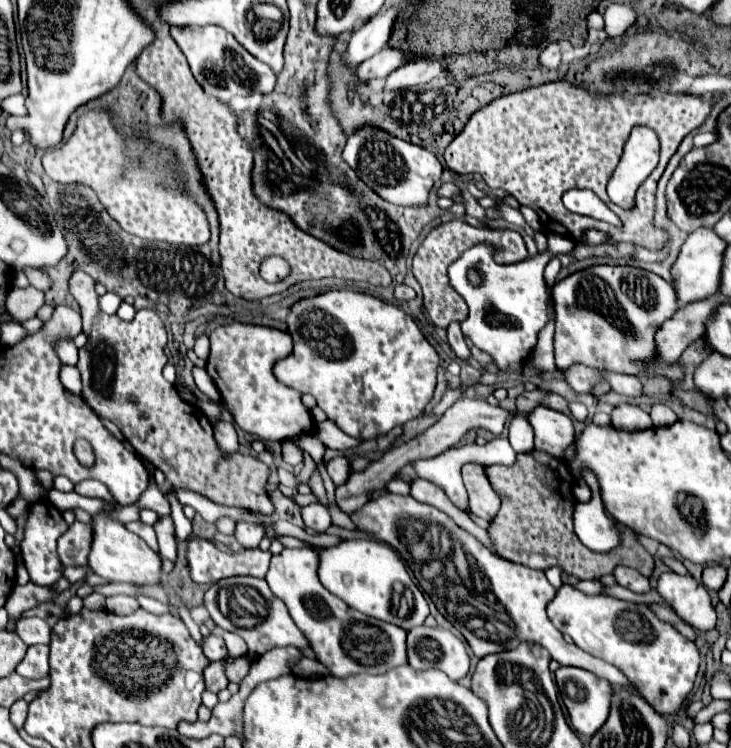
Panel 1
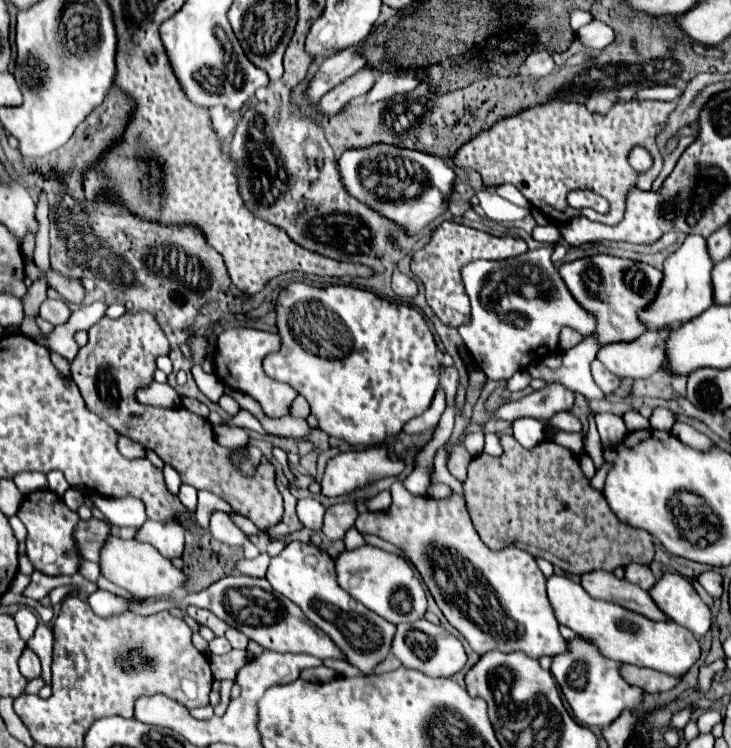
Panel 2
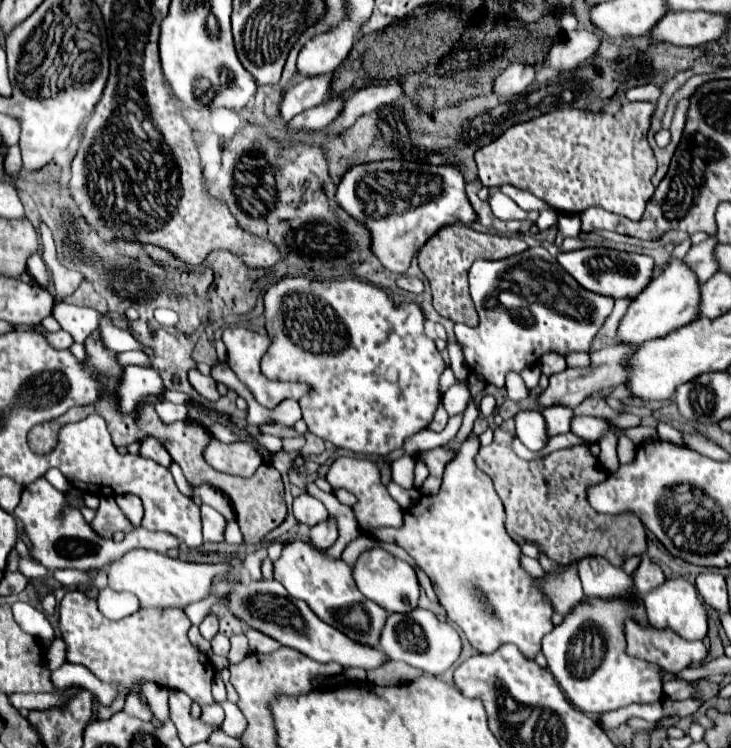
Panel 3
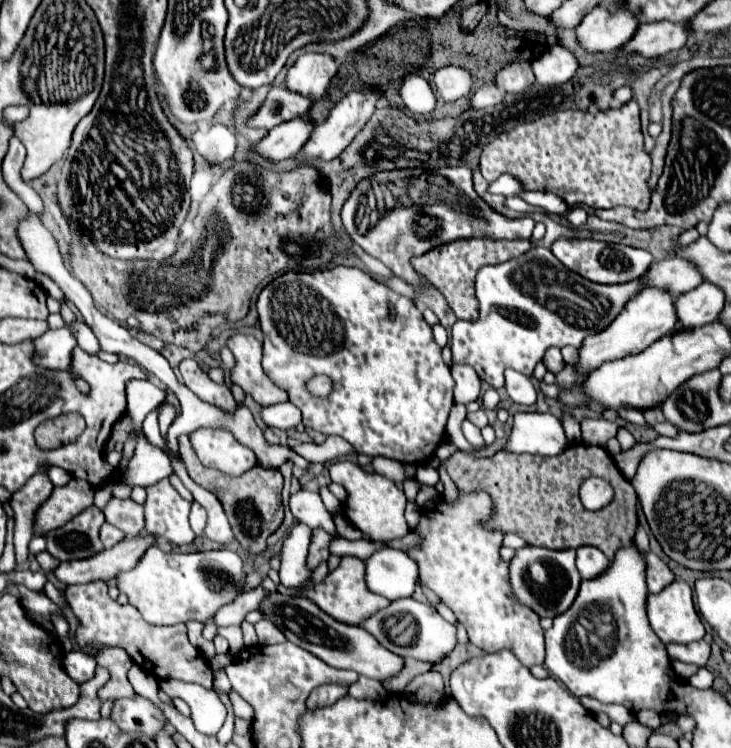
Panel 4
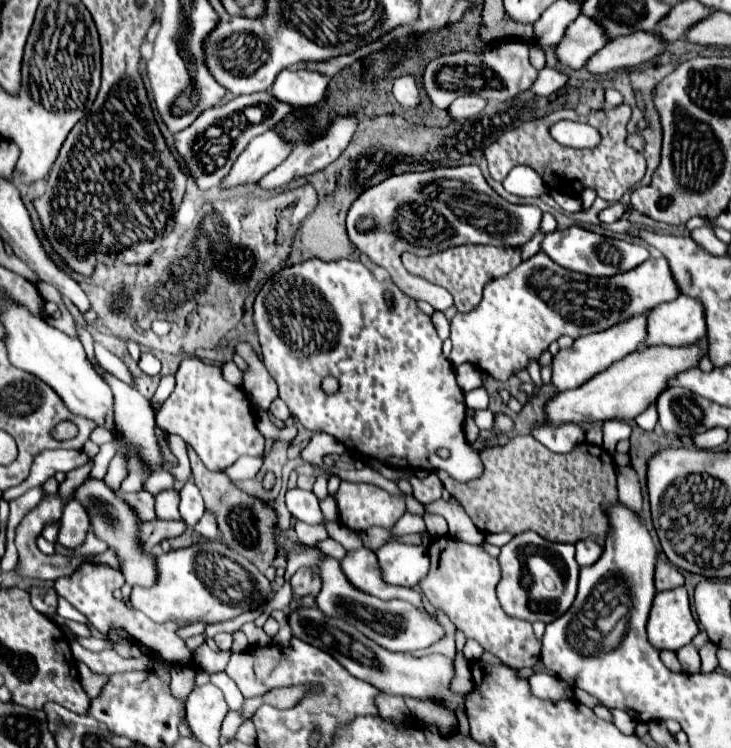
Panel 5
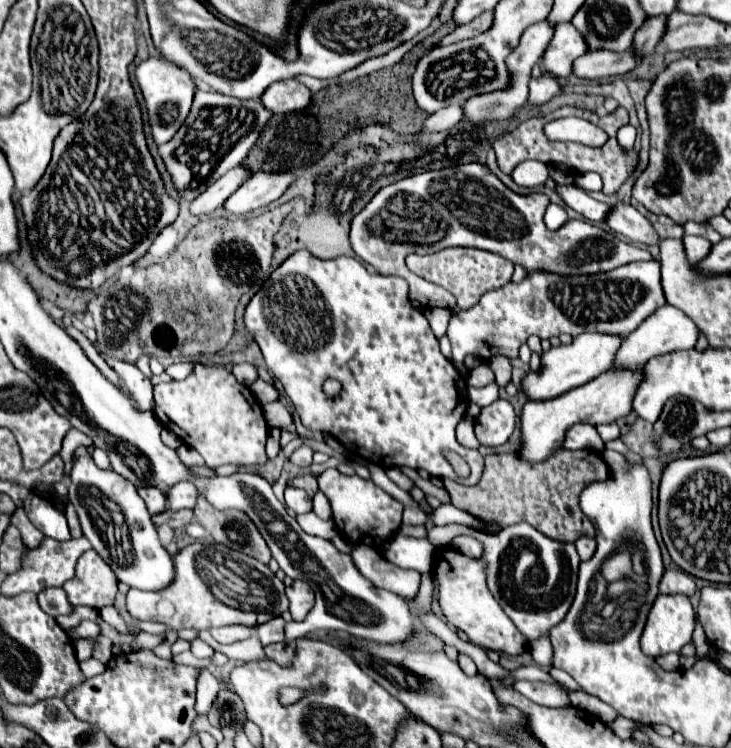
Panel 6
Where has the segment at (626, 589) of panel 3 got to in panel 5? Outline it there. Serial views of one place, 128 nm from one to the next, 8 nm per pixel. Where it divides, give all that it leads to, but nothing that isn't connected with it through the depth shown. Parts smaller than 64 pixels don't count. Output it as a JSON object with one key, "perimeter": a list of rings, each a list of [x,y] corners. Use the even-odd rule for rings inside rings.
{"perimeter":[[[580,540],[576,542],[576,560],[580,566],[594,564],[602,554],[602,546],[598,546],[594,540]]]}

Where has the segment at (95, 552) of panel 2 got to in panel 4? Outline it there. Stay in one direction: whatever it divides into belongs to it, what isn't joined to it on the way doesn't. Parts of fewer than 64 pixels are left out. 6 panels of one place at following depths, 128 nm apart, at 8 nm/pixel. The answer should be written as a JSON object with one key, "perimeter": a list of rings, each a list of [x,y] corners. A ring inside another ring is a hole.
{"perimeter":[[[112,498],[104,508],[106,522],[120,528],[126,536],[138,536],[144,532],[144,506],[132,498]]]}

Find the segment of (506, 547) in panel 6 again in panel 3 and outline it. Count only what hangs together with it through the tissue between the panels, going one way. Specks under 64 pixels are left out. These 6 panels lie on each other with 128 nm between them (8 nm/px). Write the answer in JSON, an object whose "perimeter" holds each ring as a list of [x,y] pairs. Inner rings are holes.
{"perimeter":[[[576,562],[562,564],[556,572],[546,572],[544,578],[536,578],[536,588],[550,600],[554,612],[562,616],[584,598]]]}

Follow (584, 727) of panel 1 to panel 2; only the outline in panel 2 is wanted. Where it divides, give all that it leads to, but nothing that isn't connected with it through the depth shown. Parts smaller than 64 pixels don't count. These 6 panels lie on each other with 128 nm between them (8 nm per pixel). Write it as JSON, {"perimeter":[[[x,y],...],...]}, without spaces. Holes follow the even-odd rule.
{"perimeter":[[[574,636],[572,640],[568,640],[566,652],[552,656],[550,672],[554,674],[556,682],[560,684],[562,692],[574,712],[574,718],[582,726],[608,726],[610,722],[614,722],[620,716],[622,710],[634,710],[636,706],[642,704],[644,690],[628,684],[620,676],[620,664],[622,662],[606,658],[598,650],[598,646],[584,636]]]}

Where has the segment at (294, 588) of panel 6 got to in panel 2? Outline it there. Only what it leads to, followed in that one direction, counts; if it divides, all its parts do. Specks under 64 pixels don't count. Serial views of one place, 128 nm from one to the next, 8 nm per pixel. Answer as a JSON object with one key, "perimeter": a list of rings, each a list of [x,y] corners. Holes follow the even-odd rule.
{"perimeter":[[[352,502],[334,504],[334,506],[326,508],[322,534],[328,540],[342,540],[344,534],[354,526],[356,516],[358,516],[358,512],[356,512],[356,506]]]}

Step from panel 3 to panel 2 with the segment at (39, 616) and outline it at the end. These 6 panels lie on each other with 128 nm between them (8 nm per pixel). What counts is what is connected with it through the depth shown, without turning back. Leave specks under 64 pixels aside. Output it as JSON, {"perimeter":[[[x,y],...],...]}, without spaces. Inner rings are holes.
{"perimeter":[[[20,608],[16,614],[14,614],[14,620],[18,624],[18,632],[24,640],[30,640],[36,626],[38,626],[38,616],[30,610],[30,608]]]}

